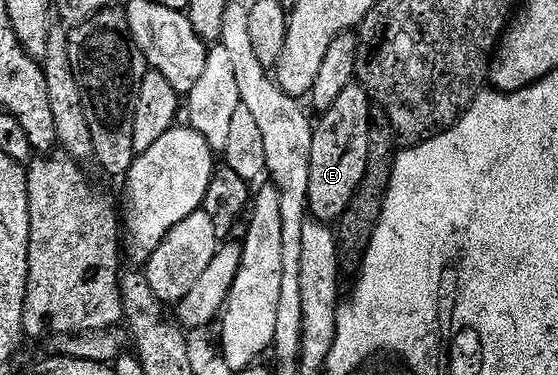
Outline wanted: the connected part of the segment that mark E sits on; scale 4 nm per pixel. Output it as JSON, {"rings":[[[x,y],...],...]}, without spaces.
{"rings":[[[353,84],[347,86],[330,104],[330,108],[323,111],[321,122],[315,123],[312,132],[312,151],[310,152],[310,192],[308,193],[308,213],[315,221],[325,224],[339,223],[340,217],[346,212],[350,200],[356,195],[356,189],[362,184],[366,176],[366,152],[370,148],[370,116],[374,103],[368,97],[363,86]]]}

